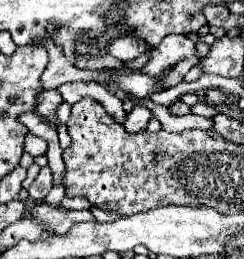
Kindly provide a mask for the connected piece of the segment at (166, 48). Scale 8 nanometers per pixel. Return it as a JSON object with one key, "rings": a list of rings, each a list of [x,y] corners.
{"rings":[[[168,35],[160,45],[154,47],[150,61],[140,71],[146,75],[160,75],[162,71],[190,57],[198,57],[196,43],[186,35]]]}

